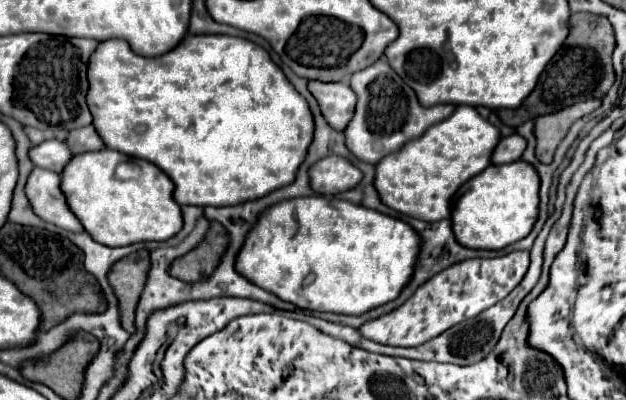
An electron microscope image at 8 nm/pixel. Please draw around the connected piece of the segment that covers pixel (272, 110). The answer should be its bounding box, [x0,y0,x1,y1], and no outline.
[87,34,313,206]

